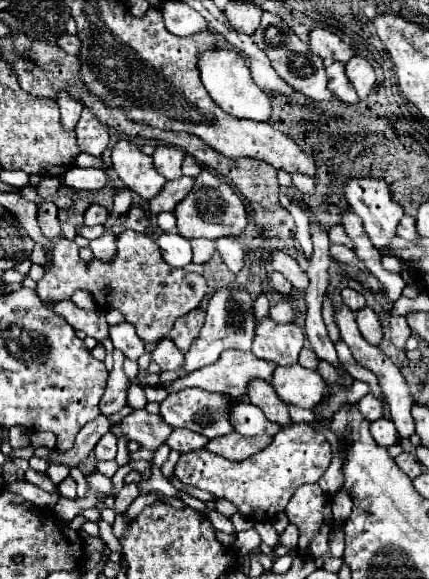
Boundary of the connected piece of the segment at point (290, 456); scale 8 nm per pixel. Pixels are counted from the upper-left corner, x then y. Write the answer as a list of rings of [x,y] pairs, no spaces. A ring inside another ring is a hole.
[[[292,423],[272,439],[270,447],[238,463],[214,455],[206,449],[182,453],[176,463],[174,475],[186,485],[194,485],[212,493],[214,497],[228,499],[238,507],[242,515],[252,521],[270,521],[276,513],[286,509],[290,497],[300,485],[316,483],[328,469],[330,461],[332,455],[328,439],[310,423]]]

